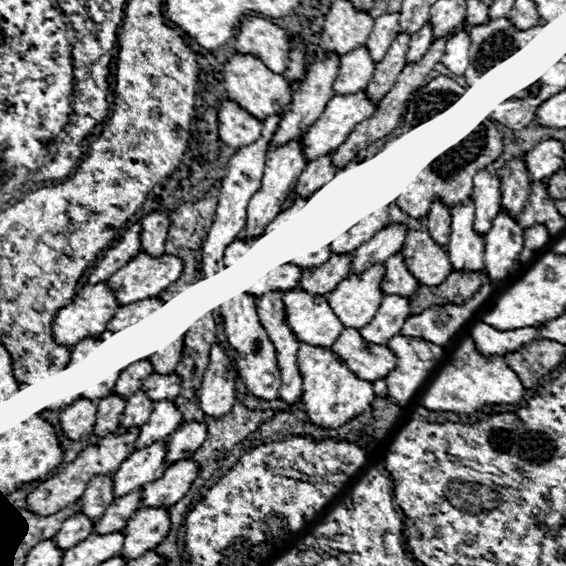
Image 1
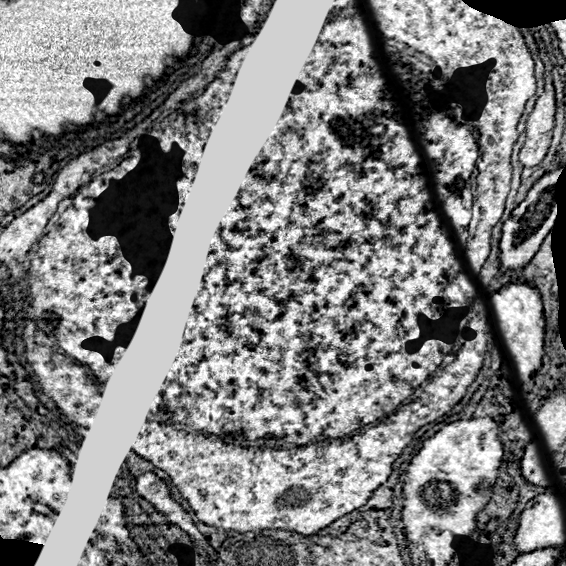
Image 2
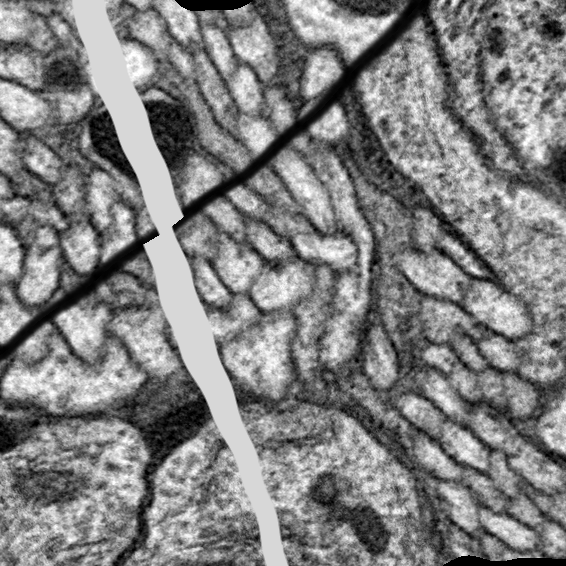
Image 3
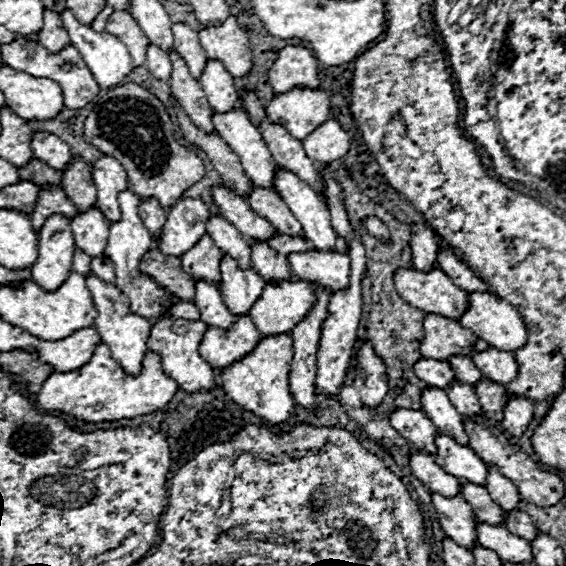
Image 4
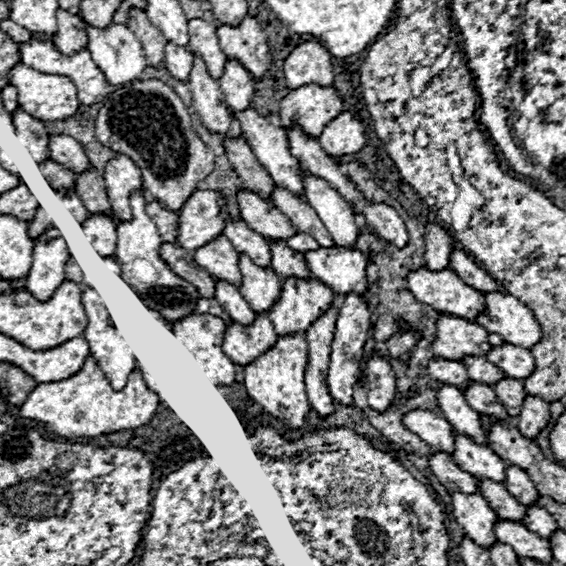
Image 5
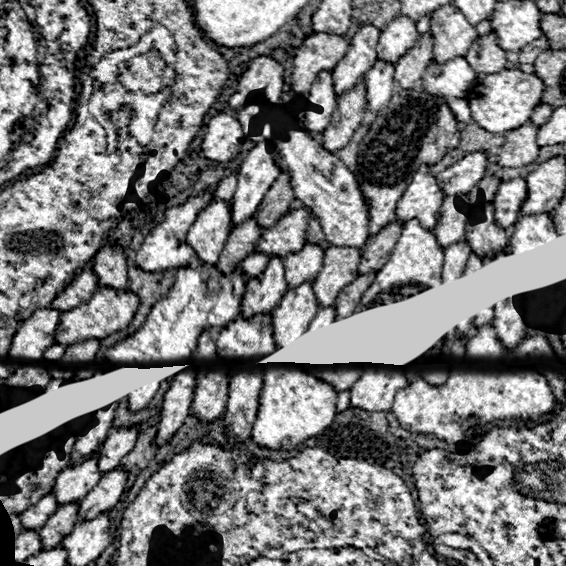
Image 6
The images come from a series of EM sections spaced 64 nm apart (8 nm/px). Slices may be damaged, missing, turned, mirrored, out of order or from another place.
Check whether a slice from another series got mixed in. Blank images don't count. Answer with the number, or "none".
2

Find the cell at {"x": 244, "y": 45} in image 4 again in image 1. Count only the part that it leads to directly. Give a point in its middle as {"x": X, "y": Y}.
{"x": 347, "y": 28}

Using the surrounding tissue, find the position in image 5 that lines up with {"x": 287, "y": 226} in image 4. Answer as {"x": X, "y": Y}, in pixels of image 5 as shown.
{"x": 300, "y": 218}

